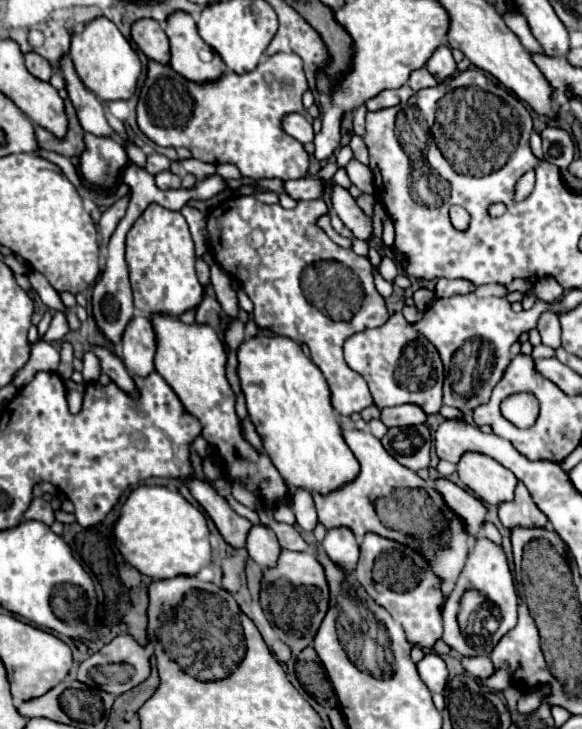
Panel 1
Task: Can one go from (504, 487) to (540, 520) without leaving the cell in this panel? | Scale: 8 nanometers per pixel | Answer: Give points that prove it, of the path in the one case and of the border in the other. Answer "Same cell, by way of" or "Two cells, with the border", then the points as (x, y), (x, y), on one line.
Two cells, with the border (497, 505), (502, 504), (502, 502), (512, 501), (514, 499), (514, 492), (519, 481)

